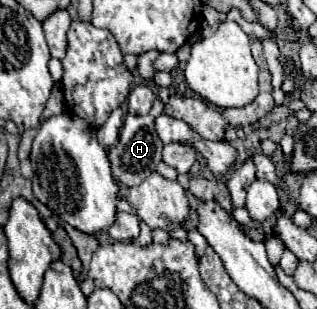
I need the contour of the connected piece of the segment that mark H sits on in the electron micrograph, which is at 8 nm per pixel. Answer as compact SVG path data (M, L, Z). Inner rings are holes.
M152 106L152 112L148 112L146 116L132 116L128 114L122 130L120 130L120 138L118 144L114 144L108 150L108 158L112 164L112 174L116 178L116 182L124 184L124 186L136 186L140 182L144 182L144 176L150 176L152 172L156 172L156 166L162 160L162 140L158 138L154 120L156 116L160 116L164 110L164 106Z

